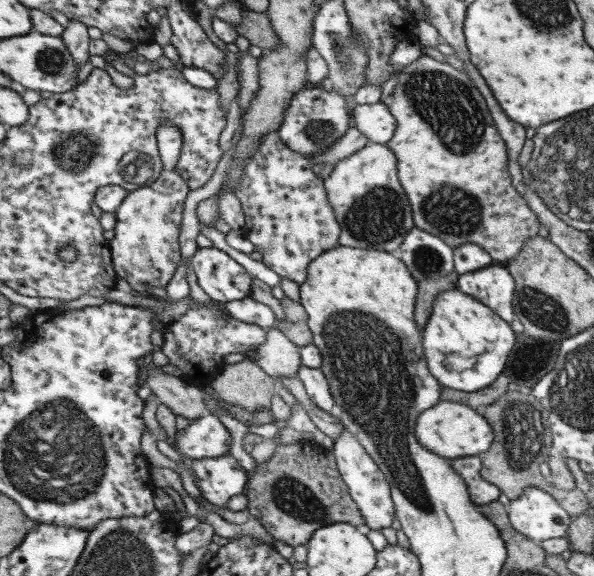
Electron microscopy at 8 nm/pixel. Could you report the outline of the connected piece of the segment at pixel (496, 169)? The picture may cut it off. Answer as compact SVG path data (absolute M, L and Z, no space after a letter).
M421 54L399 72L387 105L398 120L394 138L388 145L399 156L399 178L407 196L411 196L415 224L454 250L468 243L481 246L496 263L505 264L521 255L526 244L538 236L541 223L514 185L507 164L510 157L507 146L475 82L451 64Z

